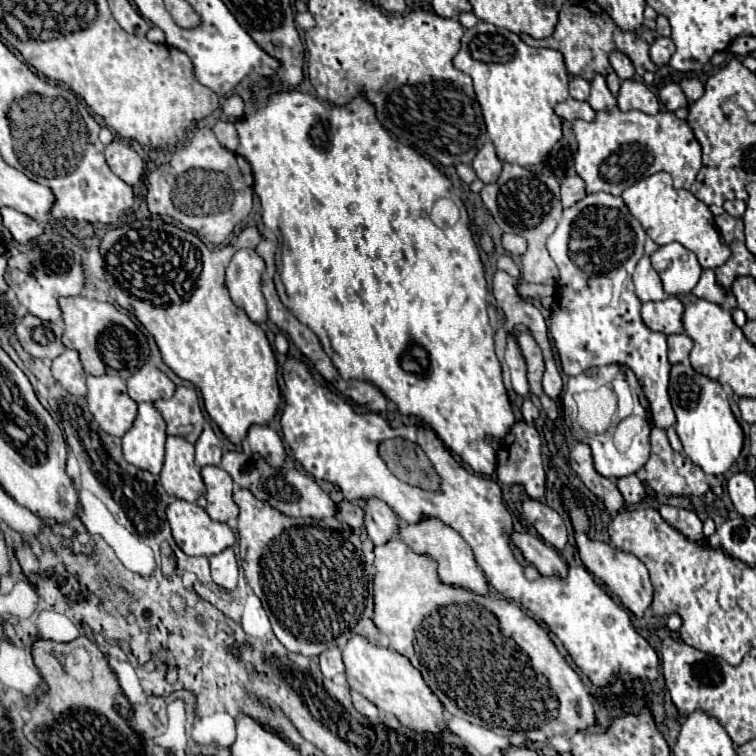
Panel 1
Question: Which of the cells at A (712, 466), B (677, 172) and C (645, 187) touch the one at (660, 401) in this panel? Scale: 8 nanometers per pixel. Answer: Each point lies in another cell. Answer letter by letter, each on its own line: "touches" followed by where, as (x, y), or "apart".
A: touches (670, 398)
B: touches (605, 192)
C: touches (634, 216)

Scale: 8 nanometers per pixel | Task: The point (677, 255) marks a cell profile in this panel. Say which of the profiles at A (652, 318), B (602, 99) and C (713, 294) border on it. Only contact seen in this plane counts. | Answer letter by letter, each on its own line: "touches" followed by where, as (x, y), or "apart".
A: touches (675, 295)
B: apart
C: touches (697, 283)

